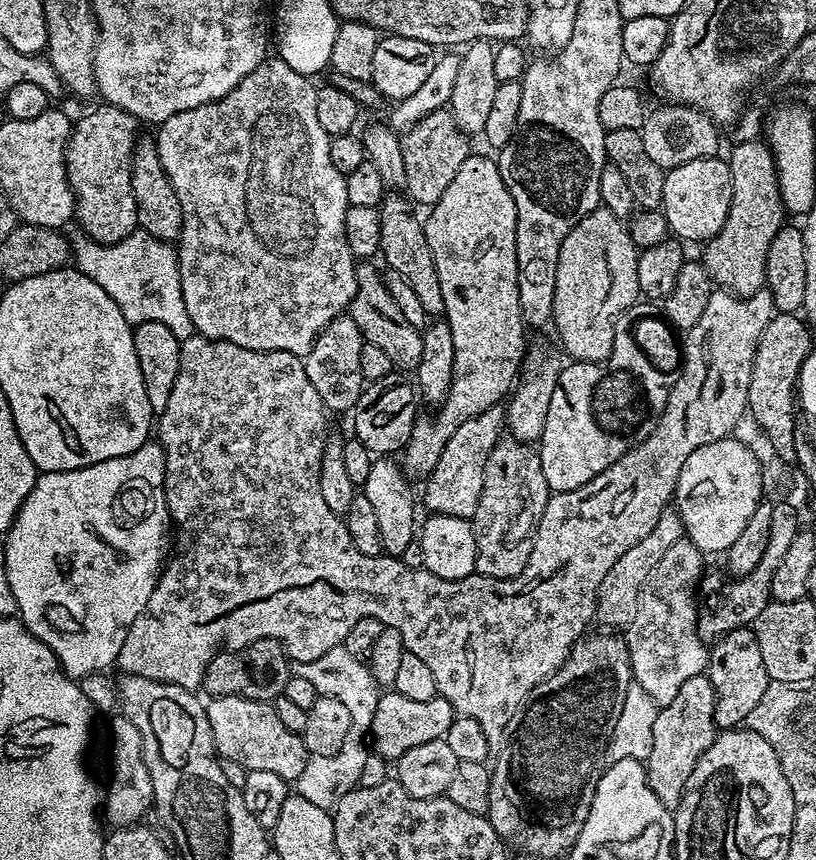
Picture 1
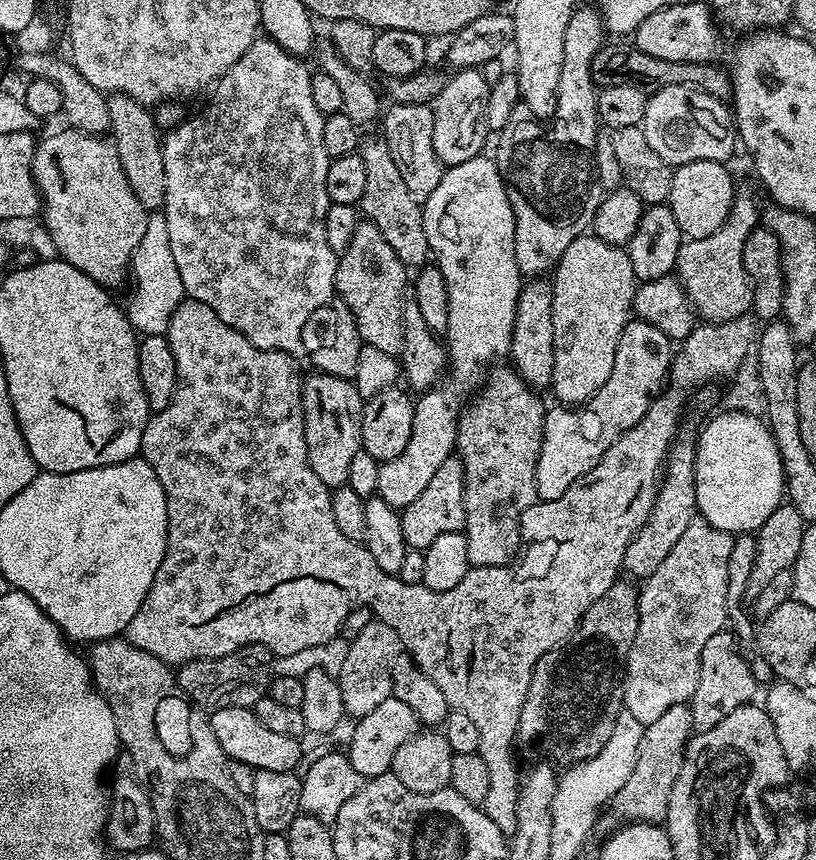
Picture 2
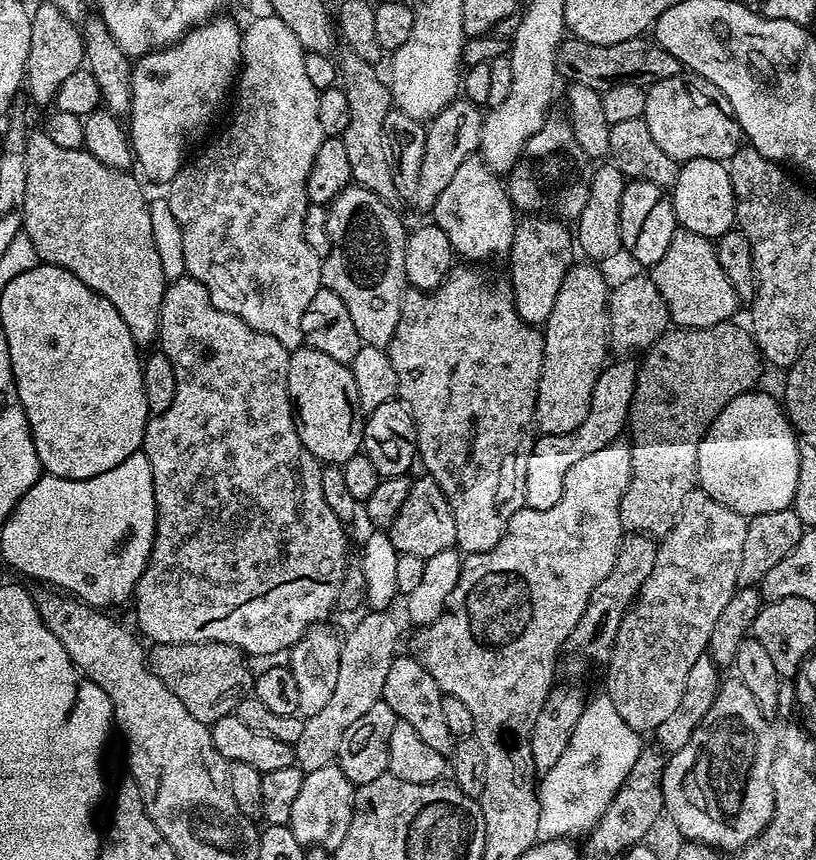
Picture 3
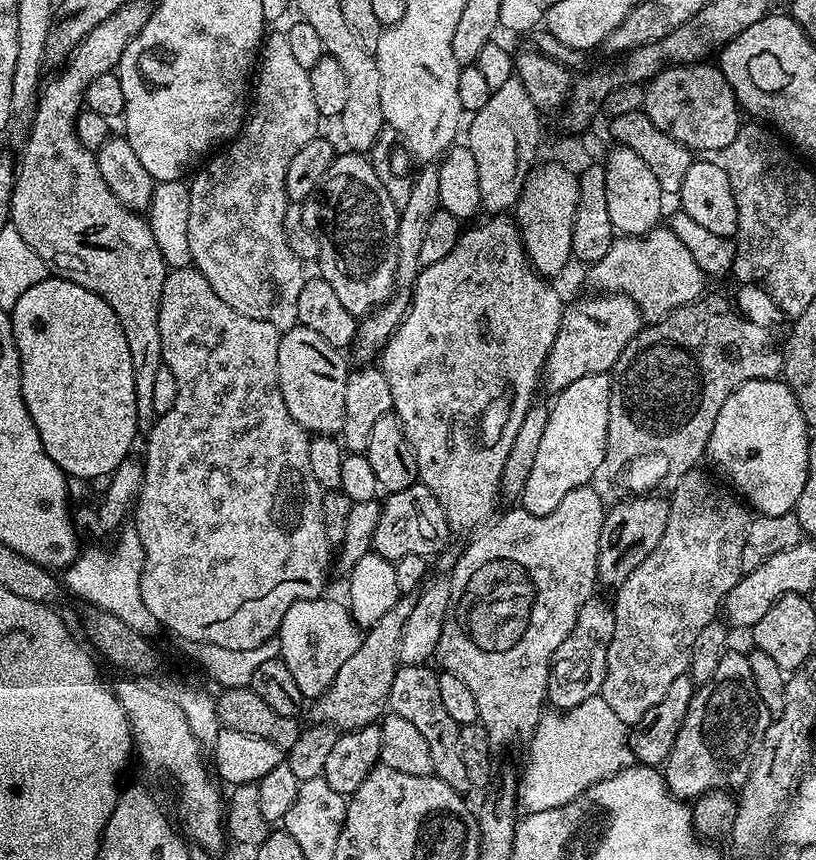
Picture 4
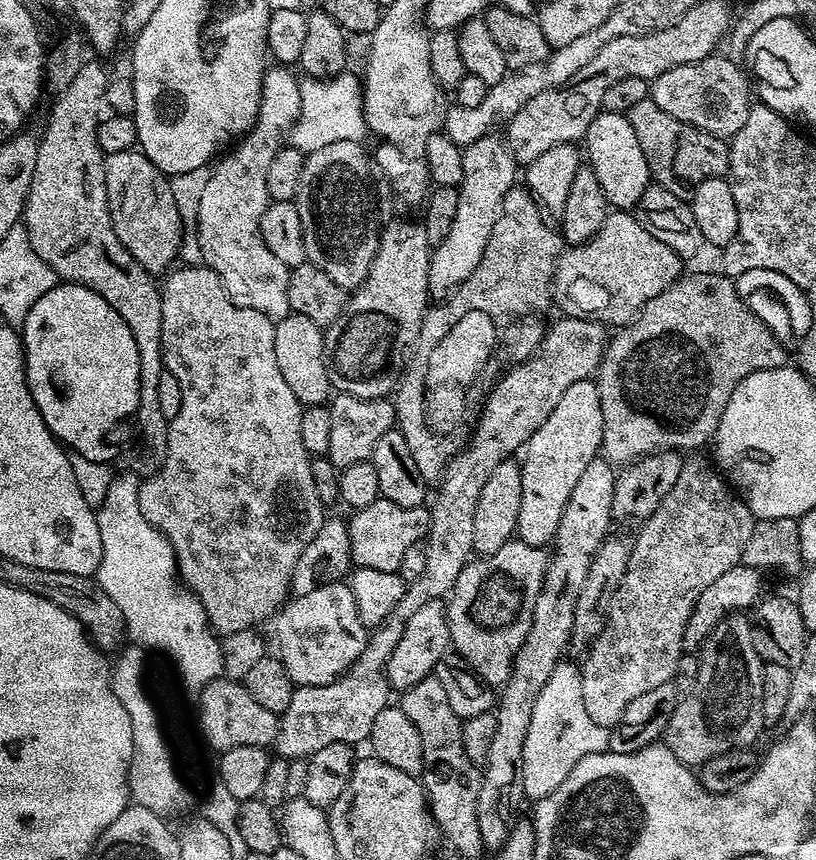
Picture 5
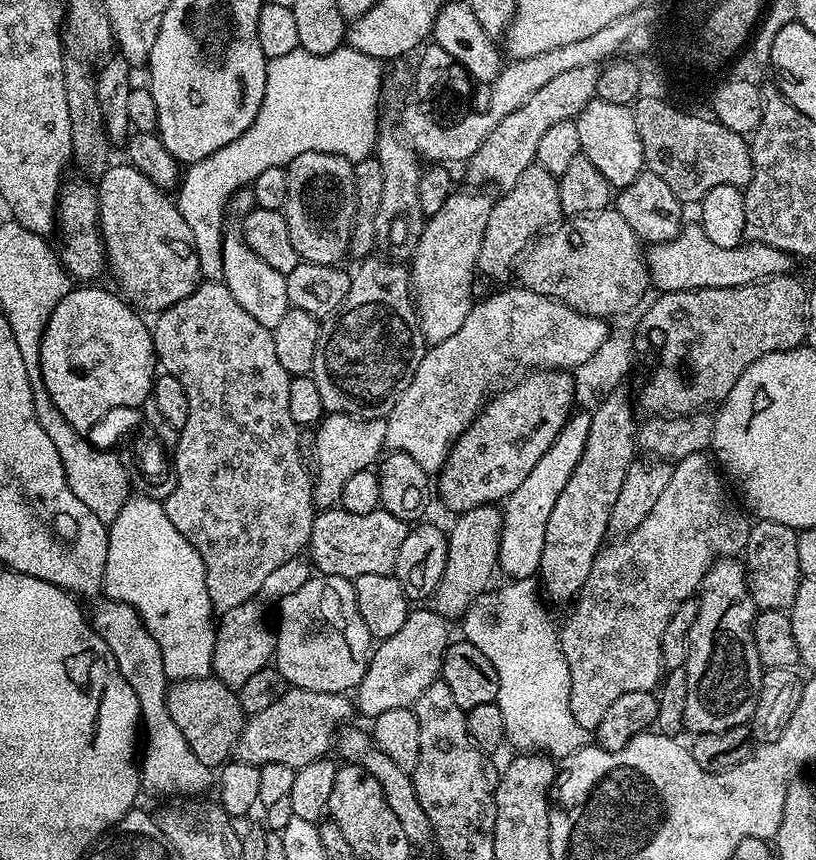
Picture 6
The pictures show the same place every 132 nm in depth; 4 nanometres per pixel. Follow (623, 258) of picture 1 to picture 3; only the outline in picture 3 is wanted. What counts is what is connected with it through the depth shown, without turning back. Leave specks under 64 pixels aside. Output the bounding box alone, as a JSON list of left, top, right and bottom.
[535,262,610,436]

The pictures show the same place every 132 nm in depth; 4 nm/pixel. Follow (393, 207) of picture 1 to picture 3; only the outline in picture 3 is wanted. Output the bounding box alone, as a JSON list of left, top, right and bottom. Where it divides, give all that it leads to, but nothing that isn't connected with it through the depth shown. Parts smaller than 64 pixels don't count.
[338,51,397,202]

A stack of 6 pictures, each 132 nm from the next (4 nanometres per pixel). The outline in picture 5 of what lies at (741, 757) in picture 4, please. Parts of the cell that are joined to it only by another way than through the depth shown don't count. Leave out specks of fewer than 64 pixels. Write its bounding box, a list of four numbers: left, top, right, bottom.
[662,614,766,766]

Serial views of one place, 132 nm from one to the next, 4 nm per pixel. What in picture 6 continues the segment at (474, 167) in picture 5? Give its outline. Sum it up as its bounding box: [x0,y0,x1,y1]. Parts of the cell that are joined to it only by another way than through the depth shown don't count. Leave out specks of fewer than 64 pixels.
[410,190,494,346]

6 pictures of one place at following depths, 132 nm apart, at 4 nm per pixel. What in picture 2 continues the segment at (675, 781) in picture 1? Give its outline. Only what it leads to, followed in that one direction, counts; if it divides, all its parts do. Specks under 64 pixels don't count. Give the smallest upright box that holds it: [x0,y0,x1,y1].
[599,704,693,834]

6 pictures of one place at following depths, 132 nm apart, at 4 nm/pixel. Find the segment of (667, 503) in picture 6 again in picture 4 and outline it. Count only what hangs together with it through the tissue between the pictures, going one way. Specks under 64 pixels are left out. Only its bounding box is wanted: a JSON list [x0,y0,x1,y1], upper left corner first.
[602,471,749,726]

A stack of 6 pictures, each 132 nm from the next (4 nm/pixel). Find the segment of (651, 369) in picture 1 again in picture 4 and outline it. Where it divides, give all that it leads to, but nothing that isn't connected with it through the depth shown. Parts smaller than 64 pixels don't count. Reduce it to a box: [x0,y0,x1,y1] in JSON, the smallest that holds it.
[519,372,612,516]

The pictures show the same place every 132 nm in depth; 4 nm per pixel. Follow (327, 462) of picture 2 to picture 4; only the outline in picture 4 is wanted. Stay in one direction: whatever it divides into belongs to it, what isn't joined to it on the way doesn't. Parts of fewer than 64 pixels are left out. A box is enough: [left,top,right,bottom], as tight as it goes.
[278,323,350,436]

